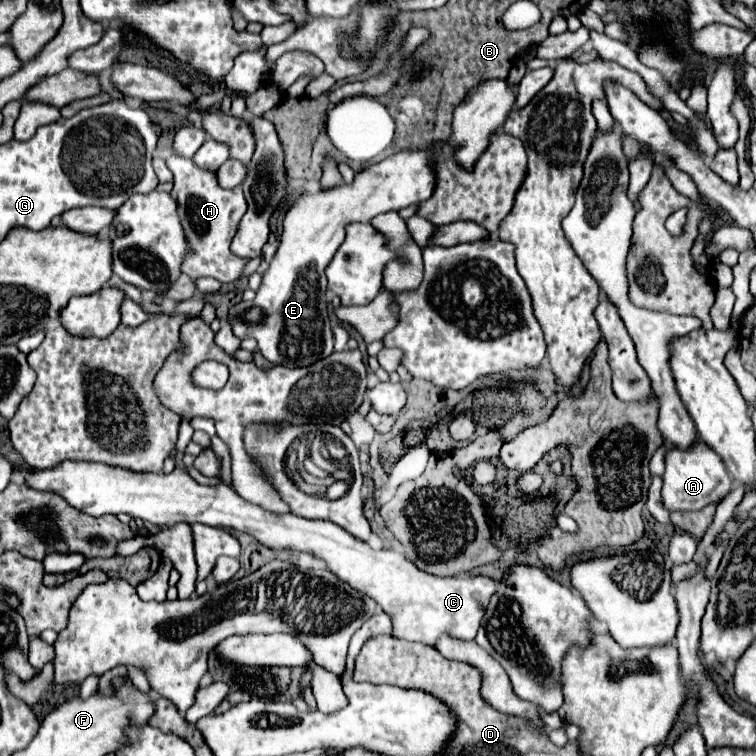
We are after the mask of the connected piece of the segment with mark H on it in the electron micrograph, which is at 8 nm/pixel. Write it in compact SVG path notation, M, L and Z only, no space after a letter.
M172 154L166 160L166 166L174 174L172 198L178 202L178 214L180 214L182 226L186 230L188 242L194 250L192 256L186 256L182 272L188 274L192 280L210 276L224 284L236 282L238 278L242 278L244 268L248 264L248 260L238 258L230 250L230 244L238 232L238 222L246 212L246 200L244 200L242 186L236 186L230 190L220 188L220 184L216 184L214 172L196 168L196 164L192 164L192 160L176 156L176 154Z

